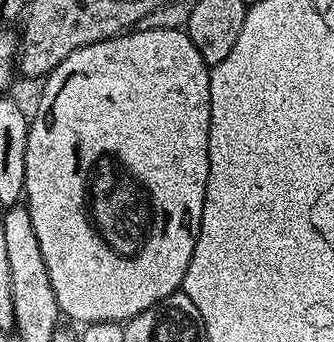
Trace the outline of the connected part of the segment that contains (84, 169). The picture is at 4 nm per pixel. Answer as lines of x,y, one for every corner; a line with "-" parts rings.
133,28
115,37
108,37
104,41
95,41
86,47
78,47
54,71
48,74
43,82
44,90
40,93
40,102
36,105
36,117
31,118
28,127
28,142
26,143
26,183
24,184
24,197
30,211
30,223
34,223
34,235
38,235
38,247
42,247
42,259
46,259
46,271
50,271
50,283
54,286
54,295
58,299
58,307
65,318
72,321
80,321
84,325
94,323
110,323
118,321
127,323
133,317
154,307
162,299
166,299
171,293
177,292
183,286
186,267
190,267
190,255
194,255
194,243
200,234
200,224
202,223
202,207
206,199
206,183
208,182
208,172
210,171
210,155
208,154
208,144
210,143
210,66
204,62
202,55
198,55
198,47
188,37
184,29
159,29
158,31
138,31

